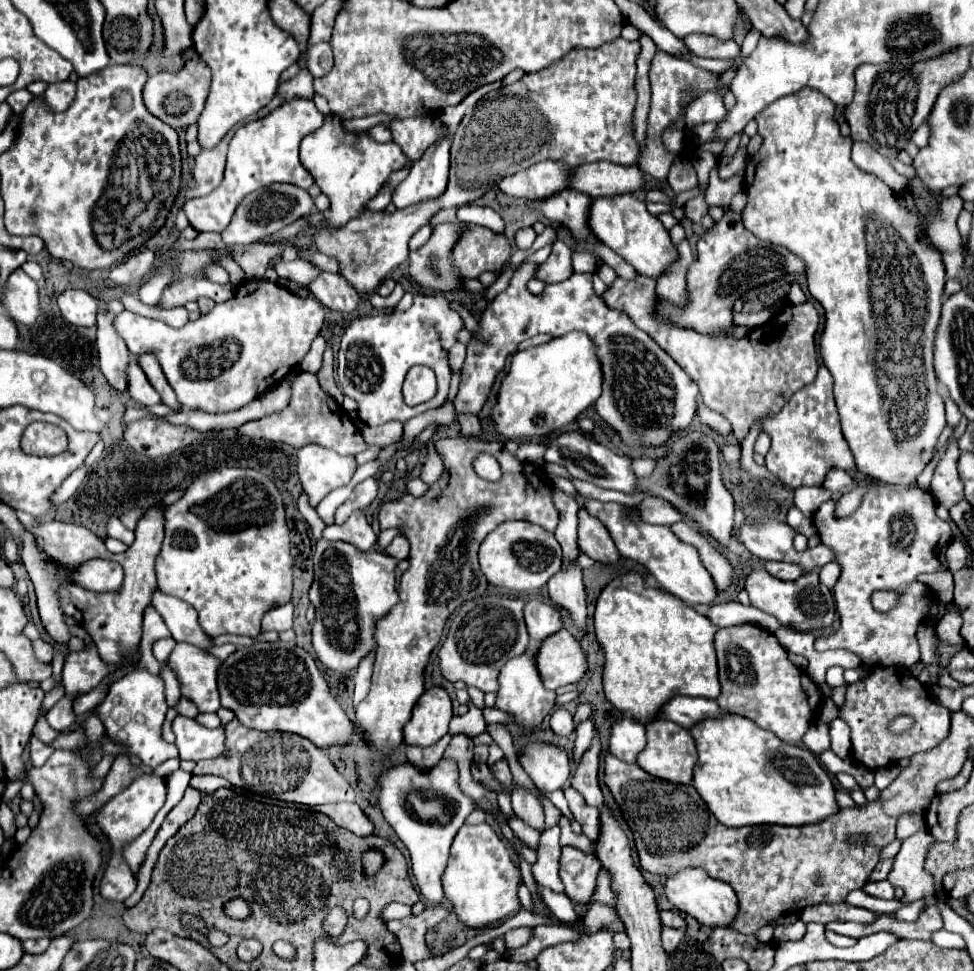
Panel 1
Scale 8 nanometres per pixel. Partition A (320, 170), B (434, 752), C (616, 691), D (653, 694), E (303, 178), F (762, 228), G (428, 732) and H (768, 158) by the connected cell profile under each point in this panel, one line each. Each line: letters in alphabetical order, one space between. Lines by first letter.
A
B
C D
E
F H
G

